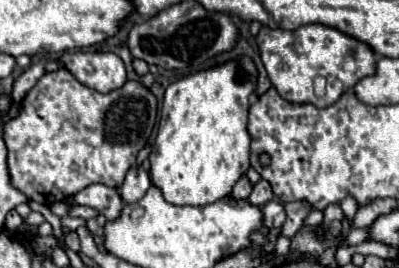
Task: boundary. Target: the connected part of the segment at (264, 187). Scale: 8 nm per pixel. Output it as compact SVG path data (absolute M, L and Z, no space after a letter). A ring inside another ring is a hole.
M260 179L256 185L254 185L254 189L252 189L252 193L250 193L250 203L254 203L254 205L266 205L270 199L274 199L274 195L272 195L272 187L270 187L270 183L266 181L266 179Z

